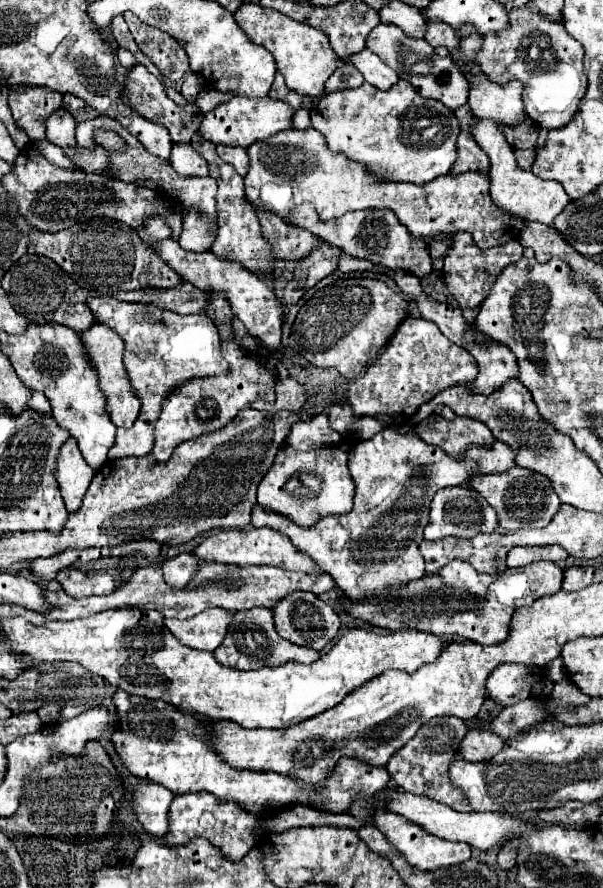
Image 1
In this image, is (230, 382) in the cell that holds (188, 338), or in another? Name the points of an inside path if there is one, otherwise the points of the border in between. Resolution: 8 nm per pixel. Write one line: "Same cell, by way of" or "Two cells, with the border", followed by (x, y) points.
Two cells, with the border (168, 396), (175, 387), (183, 384), (186, 380), (217, 376), (218, 374), (228, 372), (231, 366), (222, 356), (221, 340), (216, 323), (204, 311)

